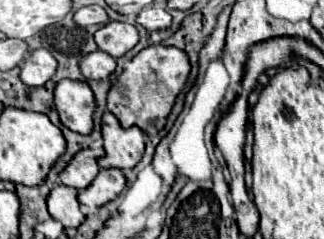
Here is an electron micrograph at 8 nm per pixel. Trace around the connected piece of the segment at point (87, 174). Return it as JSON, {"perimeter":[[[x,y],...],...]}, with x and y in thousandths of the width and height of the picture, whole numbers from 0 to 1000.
{"perimeter":[[[265,619],[265,628],[247,628],[222,678],[210,686],[210,703],[185,728],[185,753],[204,770],[204,778],[222,778],[235,795],[259,795],[284,770],[284,753],[302,736],[309,720],[309,695],[302,695],[302,661],[321,653],[321,628],[302,619]]]}

